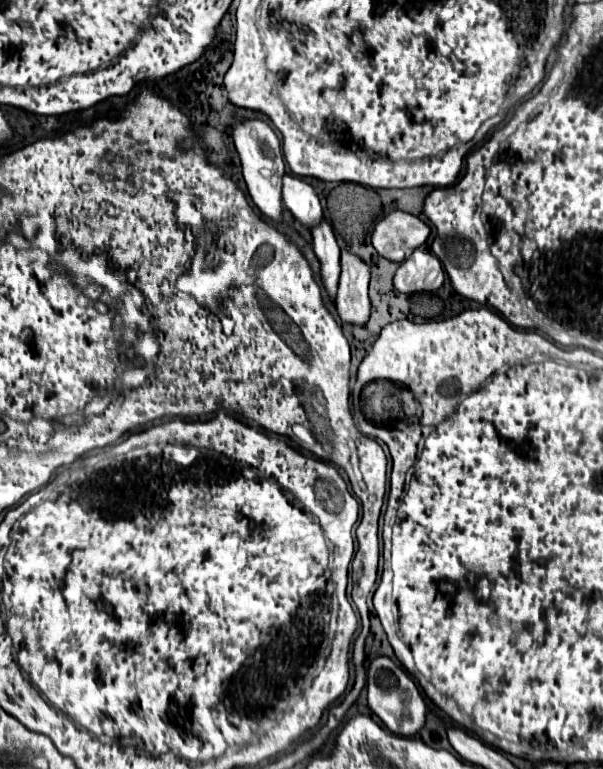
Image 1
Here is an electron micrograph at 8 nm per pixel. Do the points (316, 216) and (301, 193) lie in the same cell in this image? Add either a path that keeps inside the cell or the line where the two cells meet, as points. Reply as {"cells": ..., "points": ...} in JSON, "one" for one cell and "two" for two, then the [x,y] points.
{"cells":"one","points":[[308,218]]}

